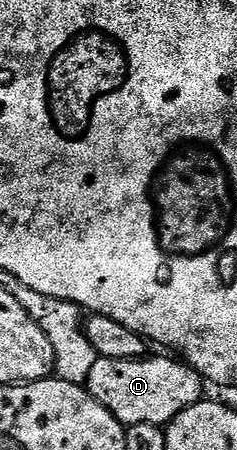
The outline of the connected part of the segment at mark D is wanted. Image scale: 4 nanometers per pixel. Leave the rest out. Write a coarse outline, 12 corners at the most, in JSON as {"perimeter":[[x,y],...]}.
{"perimeter":[[177,357],[103,359],[89,395],[125,427],[168,425],[202,402]]}

